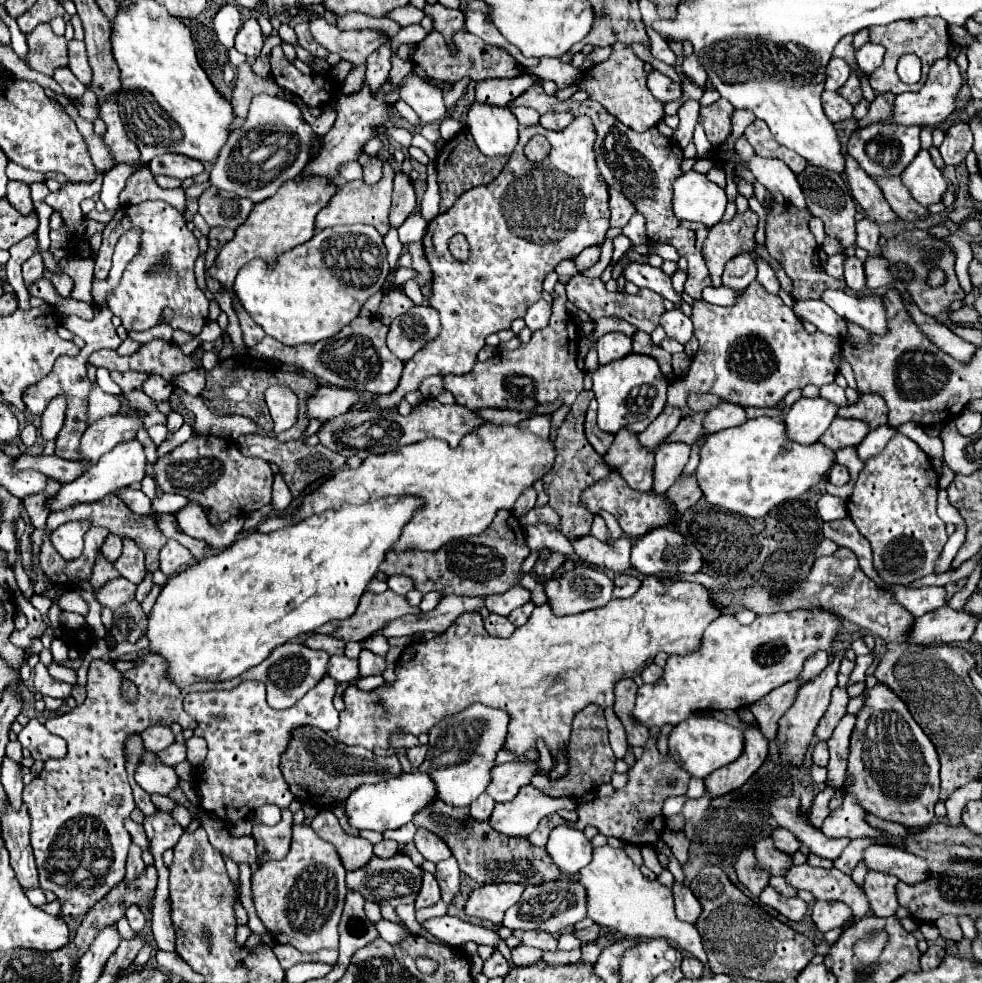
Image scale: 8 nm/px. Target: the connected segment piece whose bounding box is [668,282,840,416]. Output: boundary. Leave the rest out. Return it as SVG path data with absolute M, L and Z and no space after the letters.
M752 282L730 308L696 300L692 322L700 348L688 372L668 384L668 406L680 408L684 416L690 414L690 394L714 394L726 402L762 408L776 406L794 388L832 384L838 374L834 354L840 340L824 332L810 336L794 310L758 282Z

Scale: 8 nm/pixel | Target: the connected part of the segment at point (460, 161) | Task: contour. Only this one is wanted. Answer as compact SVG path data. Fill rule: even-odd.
M464 128L462 132L458 132L452 140L448 140L444 144L444 148L438 152L438 158L436 158L436 170L438 170L438 184L440 184L440 210L448 210L452 206L452 202L464 194L466 190L474 188L474 186L480 186L480 184L488 184L492 182L504 168L504 164L508 162L506 156L498 156L498 158L488 158L484 156L472 134Z

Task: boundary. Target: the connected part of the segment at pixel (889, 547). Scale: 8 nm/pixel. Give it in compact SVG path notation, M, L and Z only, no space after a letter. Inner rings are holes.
M898 434L880 456L864 462L854 492L848 498L848 516L872 544L874 570L888 584L912 584L936 572L936 560L948 540L946 526L936 514L938 474L916 442Z

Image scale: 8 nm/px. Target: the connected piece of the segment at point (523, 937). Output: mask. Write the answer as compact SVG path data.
M514 932L514 936L526 944L526 946L534 946L534 948L540 948L540 950L550 950L550 952L556 952L558 950L558 940L556 936L548 934L548 932Z

